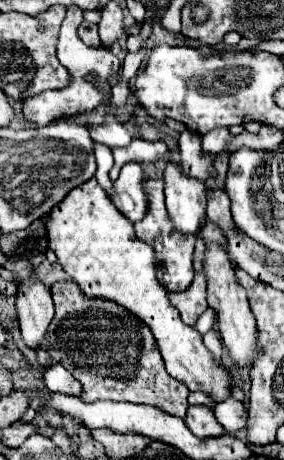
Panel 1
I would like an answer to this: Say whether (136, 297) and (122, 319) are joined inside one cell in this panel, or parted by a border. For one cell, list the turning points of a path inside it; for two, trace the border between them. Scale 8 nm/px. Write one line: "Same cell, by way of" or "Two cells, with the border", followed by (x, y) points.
Two cells, with the border (103, 299), (114, 300), (114, 303), (120, 304), (129, 312), (137, 315), (138, 319), (141, 319), (142, 323), (145, 323), (150, 328)

